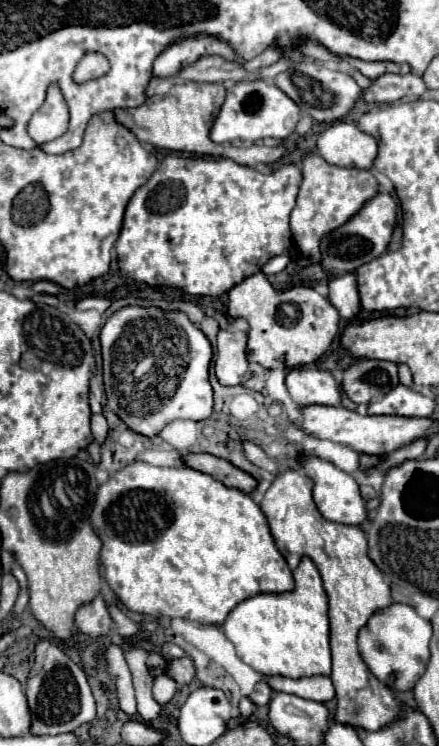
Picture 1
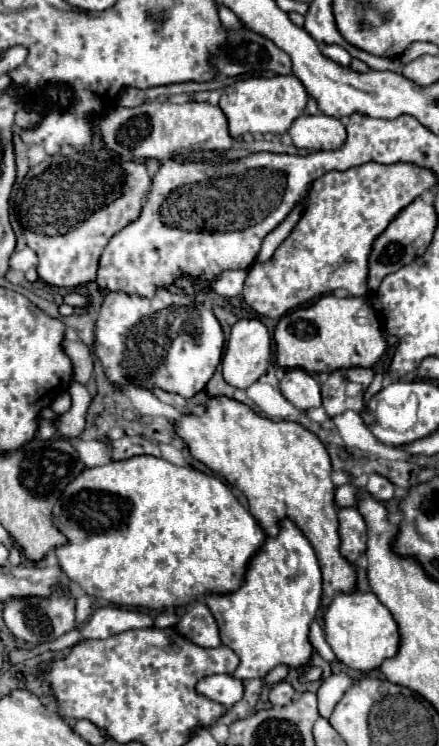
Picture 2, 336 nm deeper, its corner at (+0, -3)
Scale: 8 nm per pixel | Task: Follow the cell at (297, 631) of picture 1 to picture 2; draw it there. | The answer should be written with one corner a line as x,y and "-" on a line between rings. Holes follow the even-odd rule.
282,518
280,532
274,538
268,536
250,558
244,584
234,592
204,596
218,622
222,644
230,646
240,658
240,666
232,676
240,680
264,678
278,664
302,668
310,660
312,646
308,632
320,608
320,576
320,566
308,538
292,520

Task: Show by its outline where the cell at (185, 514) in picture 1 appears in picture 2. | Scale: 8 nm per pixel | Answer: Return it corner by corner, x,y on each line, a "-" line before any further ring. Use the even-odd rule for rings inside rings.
134,456
128,460
120,462
108,462
104,466
94,466
82,470
78,478
74,478
66,490
62,490
54,510
52,510
52,520
54,526
68,538
64,546
56,546
56,558
60,562
62,572
78,584
88,596
94,598
104,598
116,606
134,606
134,608
154,608
154,610
164,610
168,606
186,606
210,592
230,592
236,590
242,584
242,574
246,572
246,562
258,552
262,542
266,540
266,534
258,526
258,522
252,518
252,514
236,500
236,496
230,492
230,488
216,476
208,476
200,470
194,470
190,466
176,466
170,464
164,458
156,456

